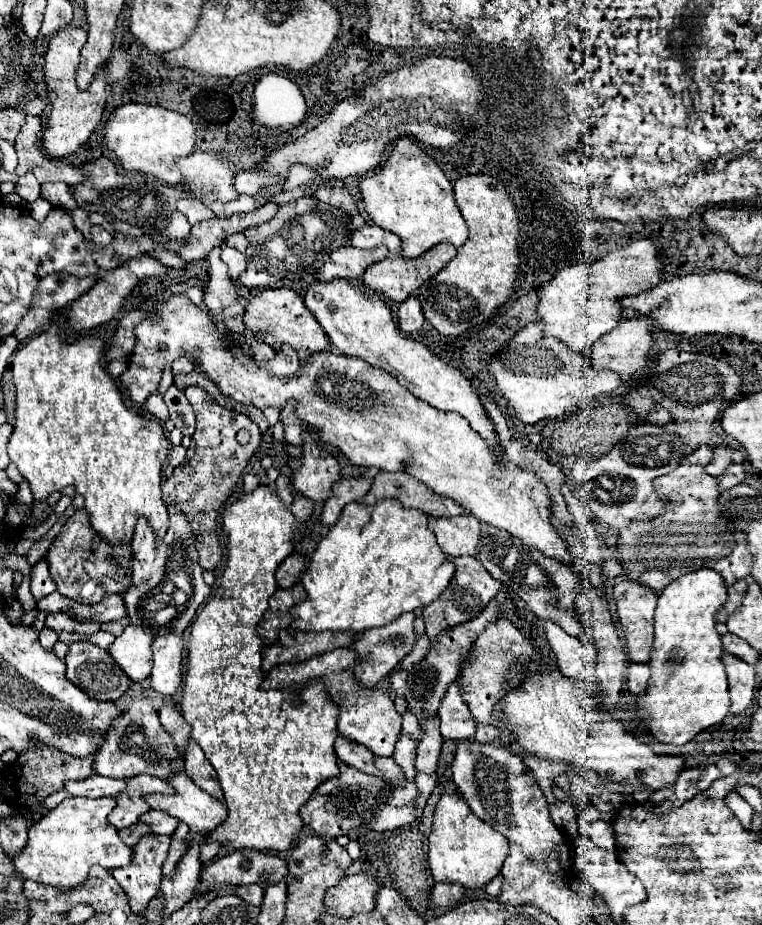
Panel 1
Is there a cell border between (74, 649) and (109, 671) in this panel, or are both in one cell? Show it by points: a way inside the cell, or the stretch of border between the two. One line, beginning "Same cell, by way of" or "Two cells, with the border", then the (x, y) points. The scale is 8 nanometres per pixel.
Same cell, by way of (88, 648), (109, 663)

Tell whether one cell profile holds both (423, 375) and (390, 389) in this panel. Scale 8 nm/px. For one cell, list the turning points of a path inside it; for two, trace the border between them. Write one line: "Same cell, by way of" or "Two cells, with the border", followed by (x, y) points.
Two cells, with the border (364, 360), (369, 362), (371, 366), (386, 370), (389, 374), (395, 376), (417, 398), (424, 400), (433, 408), (442, 410)

